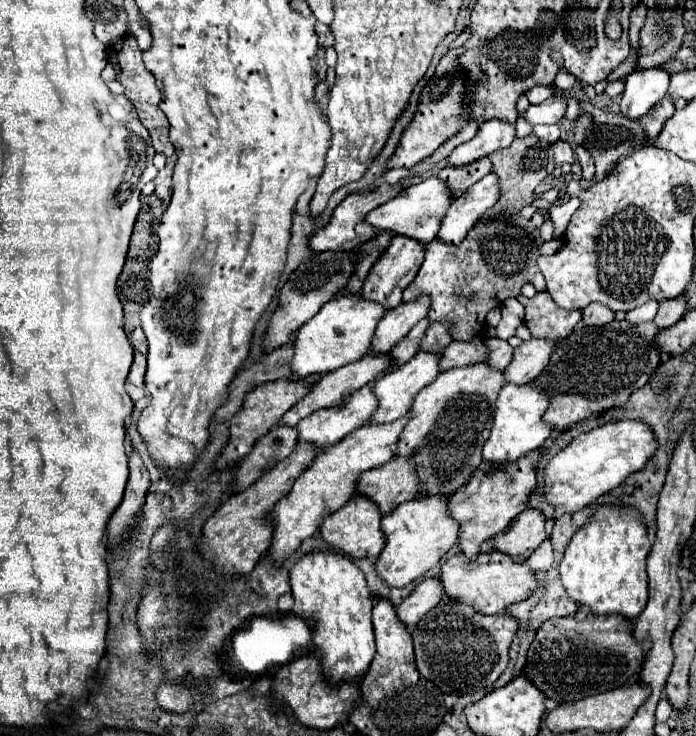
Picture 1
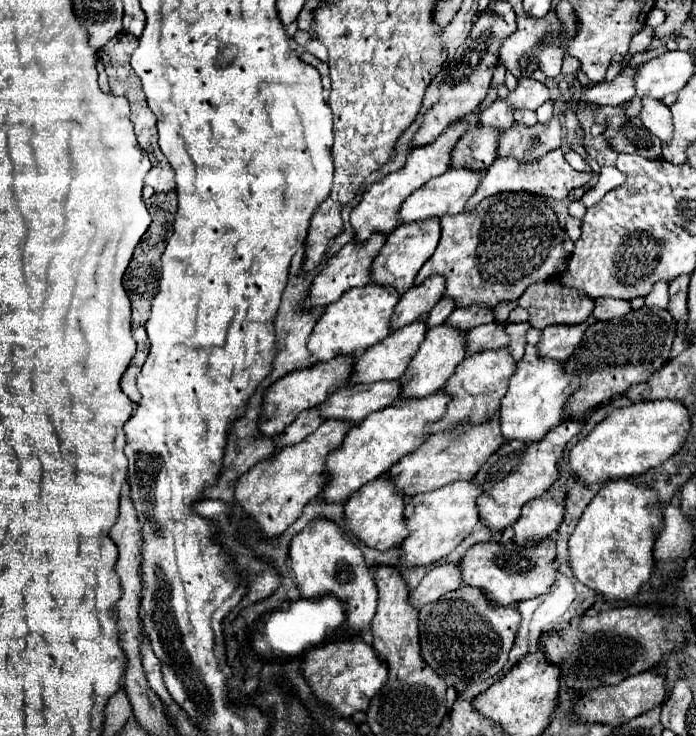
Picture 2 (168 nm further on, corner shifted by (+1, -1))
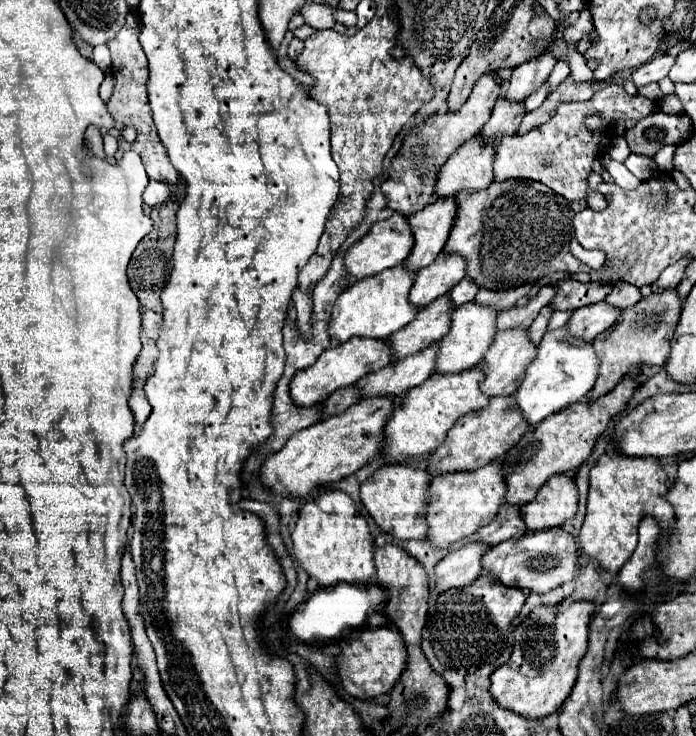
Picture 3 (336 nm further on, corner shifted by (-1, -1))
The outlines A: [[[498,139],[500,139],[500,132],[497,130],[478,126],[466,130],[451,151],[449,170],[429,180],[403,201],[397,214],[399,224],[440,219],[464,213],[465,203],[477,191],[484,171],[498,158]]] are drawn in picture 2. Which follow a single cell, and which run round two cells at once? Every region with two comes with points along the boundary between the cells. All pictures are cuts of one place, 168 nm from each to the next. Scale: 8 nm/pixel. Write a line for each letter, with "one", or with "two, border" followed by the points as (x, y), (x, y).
A: two, border (450, 167), (467, 167), (482, 173)

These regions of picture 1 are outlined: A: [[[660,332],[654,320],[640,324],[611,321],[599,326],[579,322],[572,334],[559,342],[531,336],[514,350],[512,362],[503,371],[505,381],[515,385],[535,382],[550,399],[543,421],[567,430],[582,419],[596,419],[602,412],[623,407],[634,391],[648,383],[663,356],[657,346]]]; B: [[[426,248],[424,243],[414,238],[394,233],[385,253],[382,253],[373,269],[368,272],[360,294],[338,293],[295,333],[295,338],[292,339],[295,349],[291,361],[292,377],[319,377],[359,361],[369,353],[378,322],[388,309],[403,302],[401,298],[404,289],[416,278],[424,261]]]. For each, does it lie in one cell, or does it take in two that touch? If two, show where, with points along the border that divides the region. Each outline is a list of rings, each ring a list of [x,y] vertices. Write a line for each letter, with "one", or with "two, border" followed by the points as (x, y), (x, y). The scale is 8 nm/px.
A: two, border (557, 342), (547, 365), (535, 381)
B: two, border (358, 294), (368, 300), (379, 302), (387, 309)

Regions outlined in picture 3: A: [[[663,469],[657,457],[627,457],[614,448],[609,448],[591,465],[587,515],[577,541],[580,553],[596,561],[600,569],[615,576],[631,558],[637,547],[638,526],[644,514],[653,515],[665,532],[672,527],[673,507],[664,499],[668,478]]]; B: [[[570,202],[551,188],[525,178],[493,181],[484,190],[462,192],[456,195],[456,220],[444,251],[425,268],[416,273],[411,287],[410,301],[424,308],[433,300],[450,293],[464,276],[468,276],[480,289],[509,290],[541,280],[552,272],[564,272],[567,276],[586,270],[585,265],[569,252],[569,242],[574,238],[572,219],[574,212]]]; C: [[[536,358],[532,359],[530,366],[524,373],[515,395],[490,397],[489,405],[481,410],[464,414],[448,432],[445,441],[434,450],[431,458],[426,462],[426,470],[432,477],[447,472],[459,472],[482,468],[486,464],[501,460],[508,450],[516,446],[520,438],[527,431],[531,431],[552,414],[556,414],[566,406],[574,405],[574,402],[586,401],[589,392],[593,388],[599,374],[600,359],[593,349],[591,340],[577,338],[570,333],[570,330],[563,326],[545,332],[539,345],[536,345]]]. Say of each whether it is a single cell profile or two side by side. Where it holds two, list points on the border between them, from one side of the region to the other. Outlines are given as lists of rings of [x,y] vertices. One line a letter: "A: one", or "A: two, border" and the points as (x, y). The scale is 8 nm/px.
A: one
B: two, border (443, 252), (458, 253), (466, 262), (466, 274)
C: two, border (515, 395), (515, 403), (518, 406), (520, 415), (533, 427)

